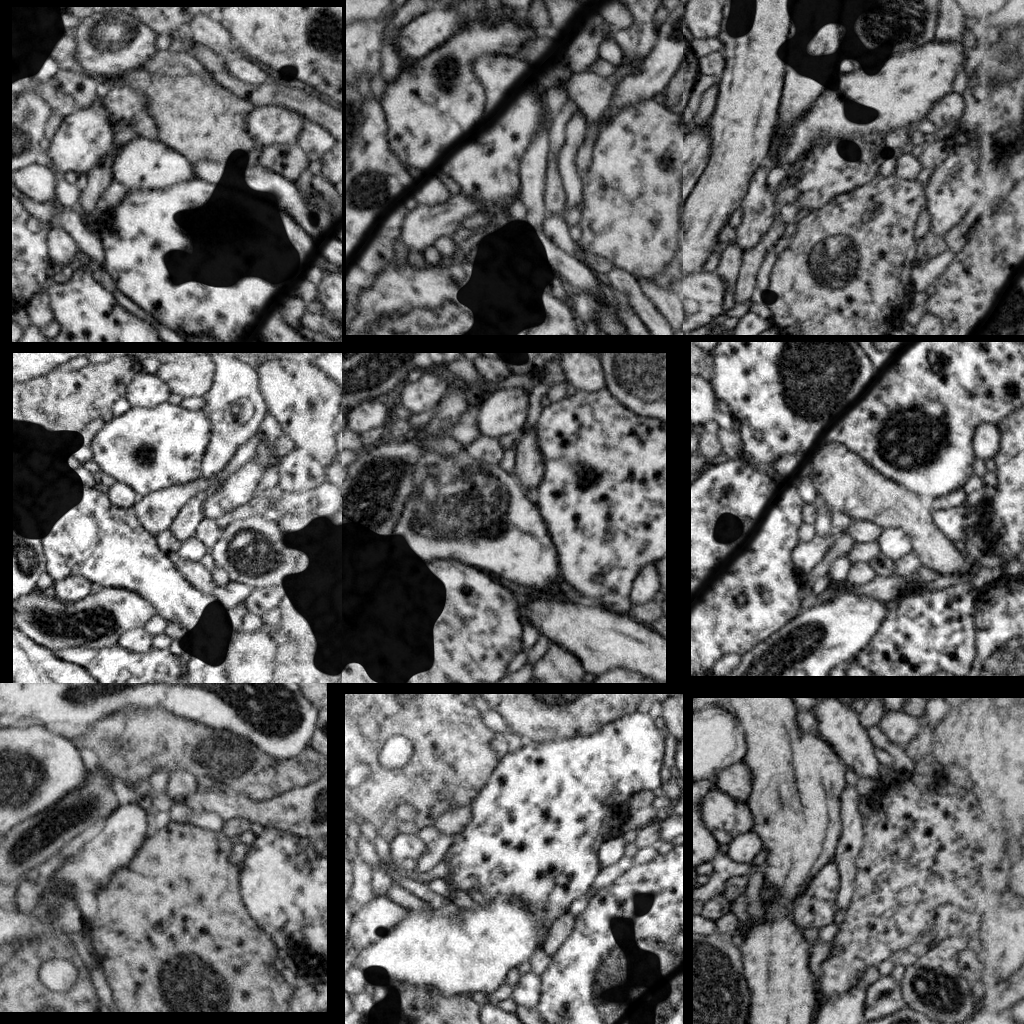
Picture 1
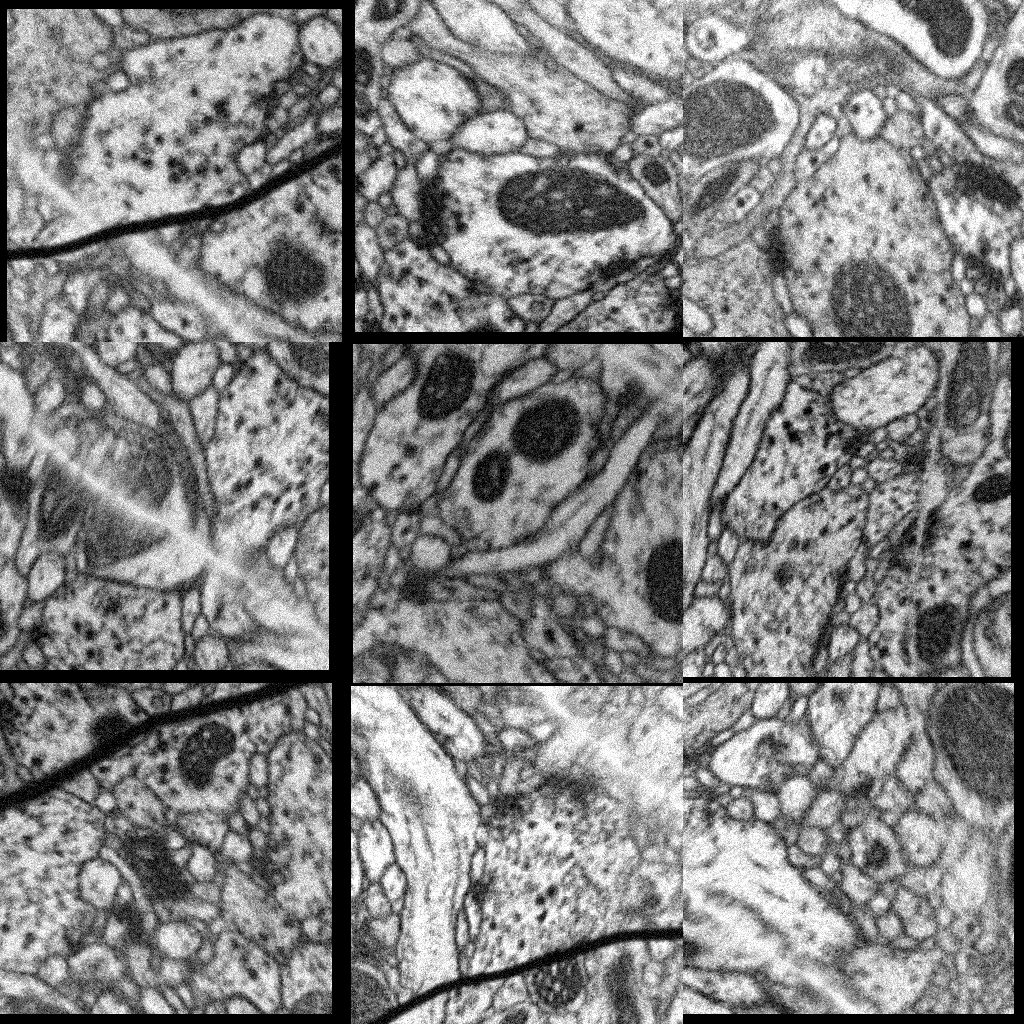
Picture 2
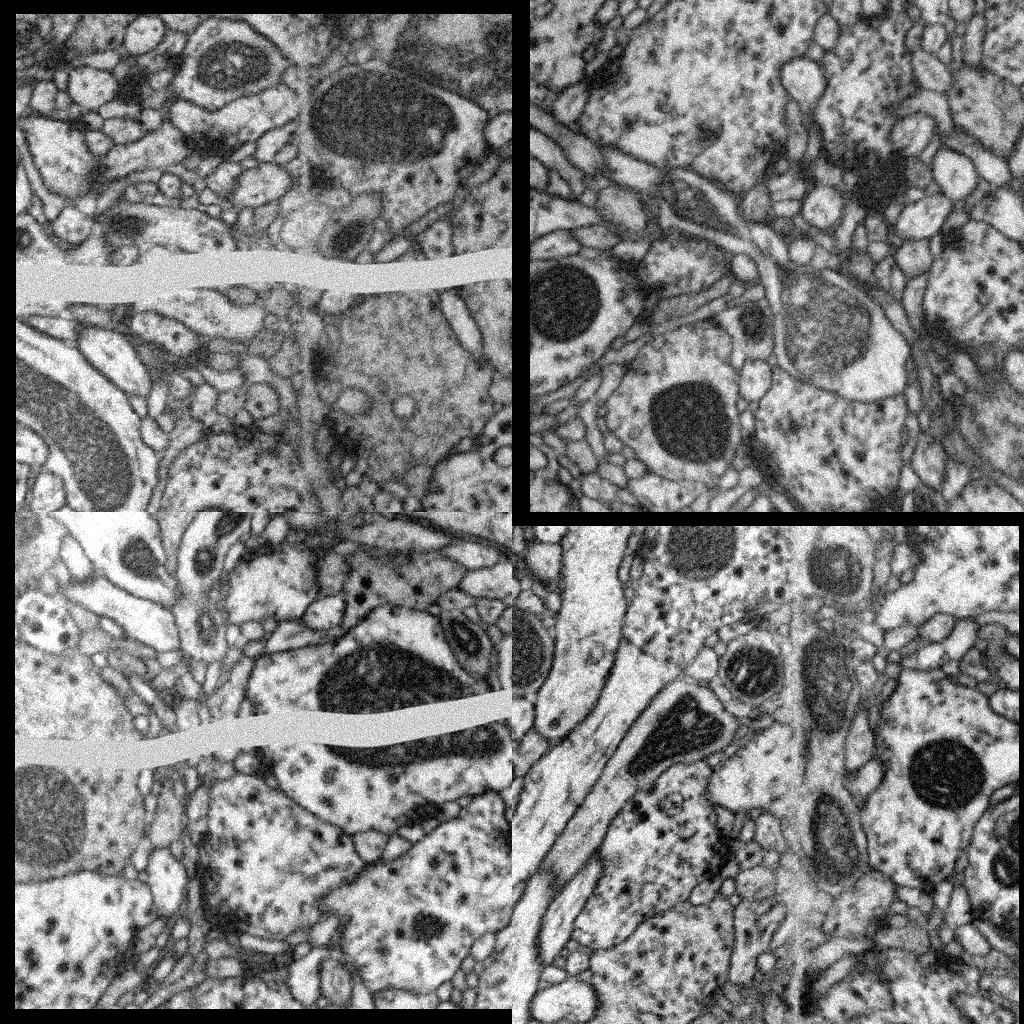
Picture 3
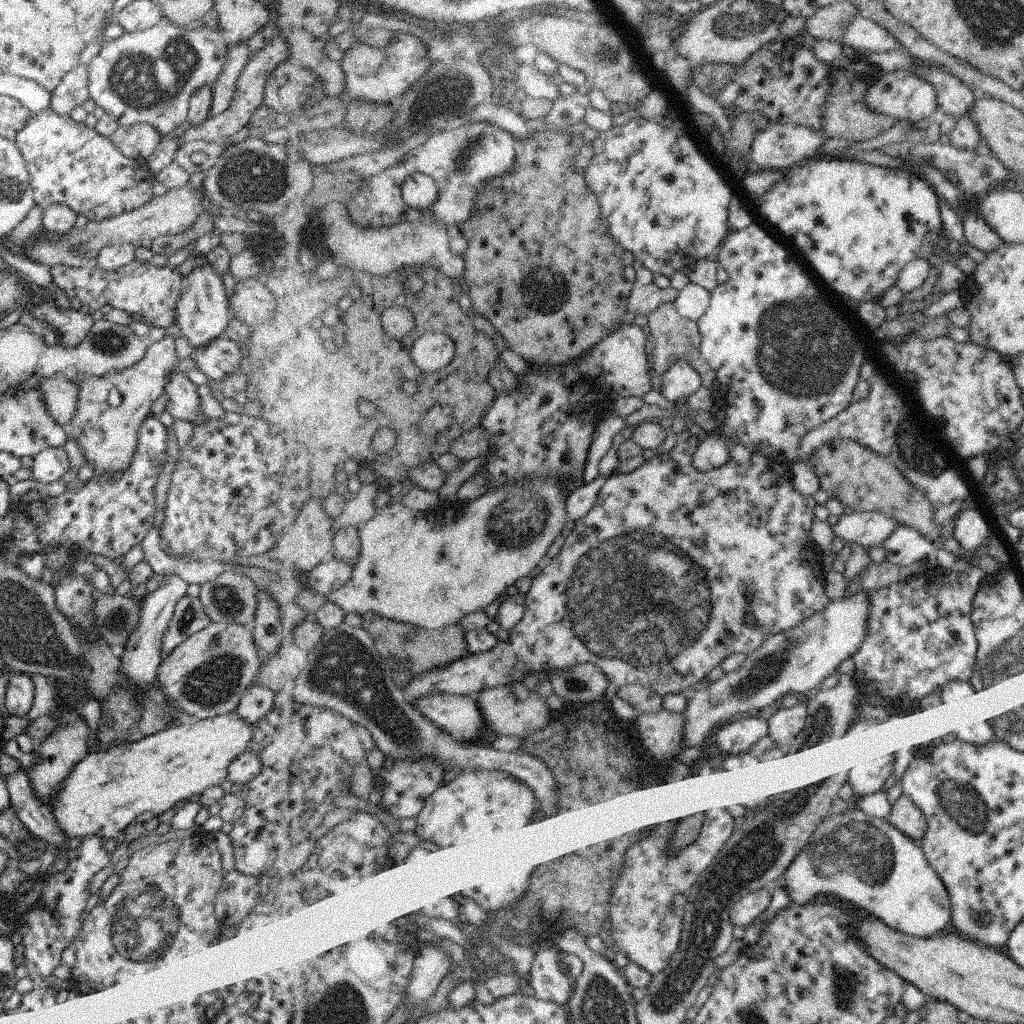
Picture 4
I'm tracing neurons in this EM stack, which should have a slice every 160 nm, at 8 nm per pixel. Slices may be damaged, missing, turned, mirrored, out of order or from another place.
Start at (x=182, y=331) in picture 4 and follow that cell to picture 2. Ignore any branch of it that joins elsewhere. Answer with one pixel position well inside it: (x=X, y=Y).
(x=698, y=849)

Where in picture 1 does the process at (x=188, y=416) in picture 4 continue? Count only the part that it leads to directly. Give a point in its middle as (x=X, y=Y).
(x=837, y=724)

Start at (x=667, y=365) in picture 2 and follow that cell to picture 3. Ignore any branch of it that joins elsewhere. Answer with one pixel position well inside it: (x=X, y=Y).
(x=945, y=751)

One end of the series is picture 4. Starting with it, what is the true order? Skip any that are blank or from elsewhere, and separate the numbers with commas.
4, 1, 2, 3

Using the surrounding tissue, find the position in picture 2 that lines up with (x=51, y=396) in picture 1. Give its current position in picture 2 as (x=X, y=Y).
(x=687, y=722)

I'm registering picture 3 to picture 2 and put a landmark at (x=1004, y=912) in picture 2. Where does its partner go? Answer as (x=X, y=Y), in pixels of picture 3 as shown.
(x=347, y=236)

